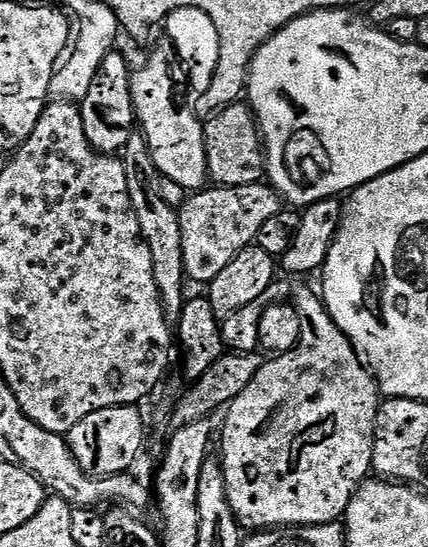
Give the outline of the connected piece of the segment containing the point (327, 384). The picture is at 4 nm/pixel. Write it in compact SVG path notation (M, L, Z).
M300 283L293 289L291 303L303 321L297 346L266 359L259 374L251 378L247 390L235 397L224 413L225 429L219 432L219 459L227 482L231 510L245 530L340 521L373 466L379 407L377 381L353 349L353 343L331 318L324 299L314 289L313 292Z

